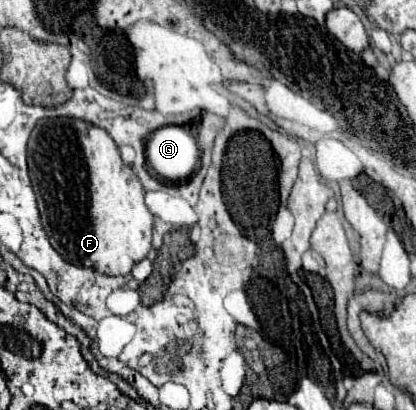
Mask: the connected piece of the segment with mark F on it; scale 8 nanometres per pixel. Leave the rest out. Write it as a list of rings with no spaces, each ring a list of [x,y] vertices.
[[[74,117],[38,121],[28,141],[28,169],[50,243],[66,261],[94,267],[106,275],[128,275],[134,263],[148,255],[152,249],[152,213],[144,203],[142,183],[122,161],[118,145],[102,127]]]

